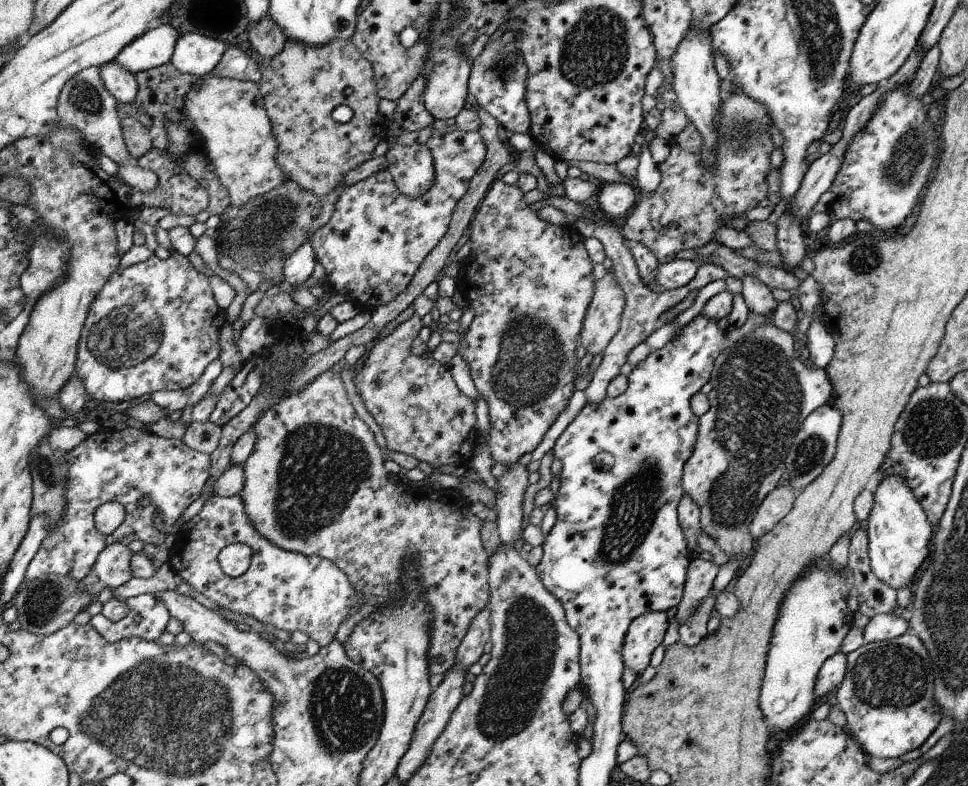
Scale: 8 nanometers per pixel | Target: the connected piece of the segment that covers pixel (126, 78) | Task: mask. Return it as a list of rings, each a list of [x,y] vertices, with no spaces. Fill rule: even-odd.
[[[117,61],[102,64],[99,69],[104,86],[115,95],[120,104],[136,100],[138,83],[137,78],[130,70],[126,70]]]

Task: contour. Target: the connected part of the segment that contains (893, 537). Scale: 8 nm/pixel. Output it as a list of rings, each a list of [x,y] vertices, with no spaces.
[[[886,476],[874,492],[874,506],[863,524],[867,530],[868,554],[872,572],[894,590],[910,586],[927,563],[932,549],[932,528],[924,508],[904,480]]]

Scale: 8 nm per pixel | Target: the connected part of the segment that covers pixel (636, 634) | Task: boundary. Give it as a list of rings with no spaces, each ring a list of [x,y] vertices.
[[[666,611],[648,612],[632,620],[622,648],[624,668],[640,674],[651,664],[652,653],[664,644],[662,640],[669,622]]]

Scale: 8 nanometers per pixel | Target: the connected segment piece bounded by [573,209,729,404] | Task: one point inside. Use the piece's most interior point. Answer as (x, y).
(643, 307)

